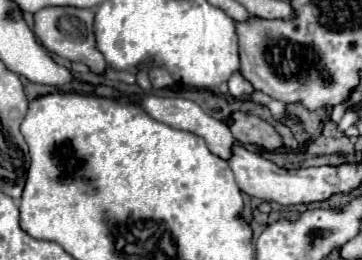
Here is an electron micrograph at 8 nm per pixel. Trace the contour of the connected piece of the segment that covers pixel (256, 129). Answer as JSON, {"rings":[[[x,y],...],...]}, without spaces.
{"rings":[[[234,113],[232,115],[232,135],[236,141],[240,141],[242,145],[256,145],[268,151],[274,151],[278,147],[282,147],[282,135],[264,119],[254,117],[254,115],[246,115],[246,113]]]}

